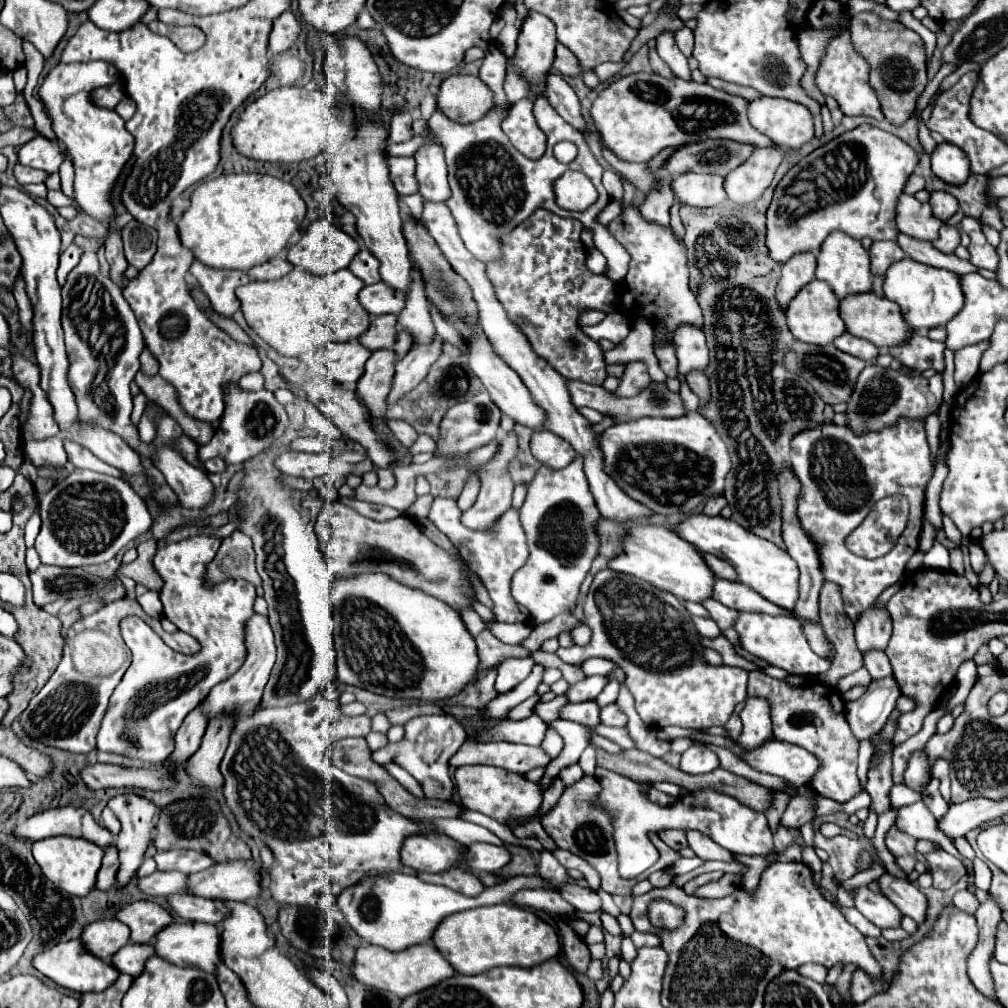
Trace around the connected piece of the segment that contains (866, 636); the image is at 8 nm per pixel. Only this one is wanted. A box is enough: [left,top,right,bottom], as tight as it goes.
[855,606,891,652]

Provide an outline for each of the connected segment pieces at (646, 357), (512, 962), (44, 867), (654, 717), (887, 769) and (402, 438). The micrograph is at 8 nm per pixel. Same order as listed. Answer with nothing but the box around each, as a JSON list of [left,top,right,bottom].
[[605,320,667,383],[433,904,559,974],[33,836,103,896],[557,570,747,728],[865,734,893,814],[387,420,417,448]]

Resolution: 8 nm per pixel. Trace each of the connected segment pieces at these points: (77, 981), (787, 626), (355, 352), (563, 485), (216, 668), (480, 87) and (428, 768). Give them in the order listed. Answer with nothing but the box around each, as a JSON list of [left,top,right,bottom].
[[31,940,119,994],[735,614,831,674],[317,340,371,384],[511,454,599,626],[97,534,257,764],[437,76,491,124],[373,714,467,800]]

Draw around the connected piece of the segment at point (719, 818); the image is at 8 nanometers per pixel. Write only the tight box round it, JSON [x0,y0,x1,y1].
[595,768,773,878]

